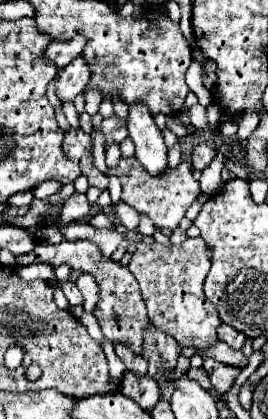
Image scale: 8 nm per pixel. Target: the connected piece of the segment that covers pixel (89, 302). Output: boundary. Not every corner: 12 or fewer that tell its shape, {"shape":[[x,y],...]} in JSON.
{"shape":[[81,273],[75,285],[85,297],[83,309],[91,313],[97,305],[97,283]]}

